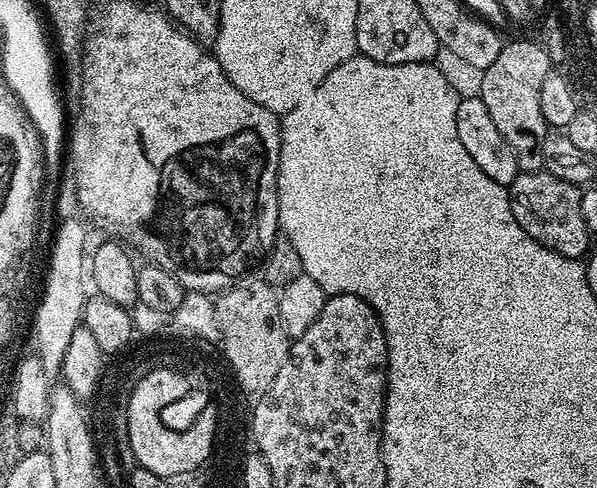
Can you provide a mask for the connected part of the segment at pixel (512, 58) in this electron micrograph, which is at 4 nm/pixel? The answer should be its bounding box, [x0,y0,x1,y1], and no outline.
[479,39,551,172]

